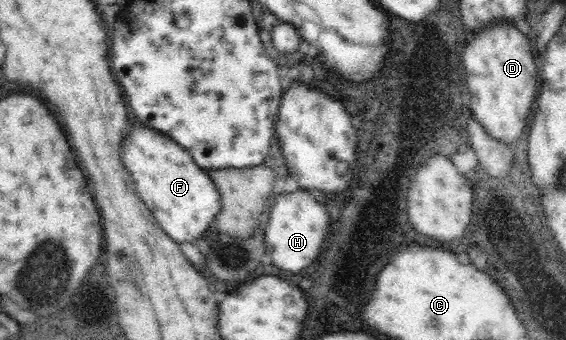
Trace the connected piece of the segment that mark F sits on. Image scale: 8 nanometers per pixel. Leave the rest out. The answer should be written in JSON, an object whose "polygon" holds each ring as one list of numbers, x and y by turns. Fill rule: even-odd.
{"polygon":[[139,122,129,126,128,136,124,138,120,151,123,154,122,161,136,183,138,195,154,214,161,228,176,243,186,241,186,243,194,244,206,230,214,226,216,216,222,209,220,192,216,189,212,178,193,160,186,149,174,142,168,135]]}

